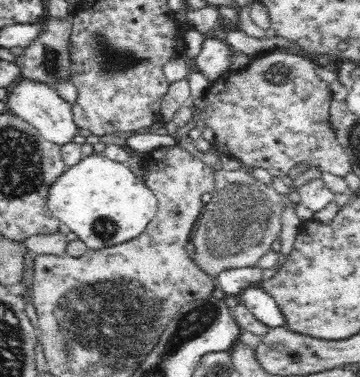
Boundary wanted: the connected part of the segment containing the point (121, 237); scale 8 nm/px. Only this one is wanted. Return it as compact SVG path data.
M102 153L83 156L76 165L68 167L52 183L47 206L89 251L124 244L139 237L159 211L157 197L145 181L138 179L127 163L114 162Z

